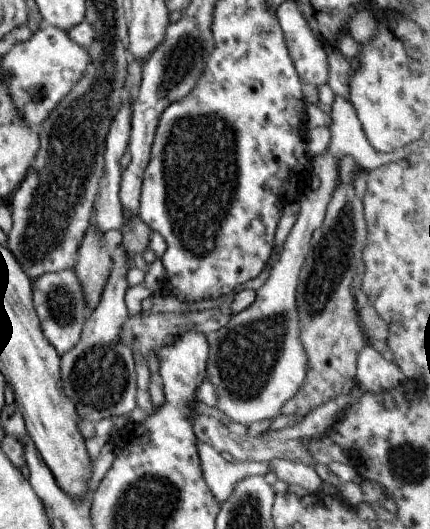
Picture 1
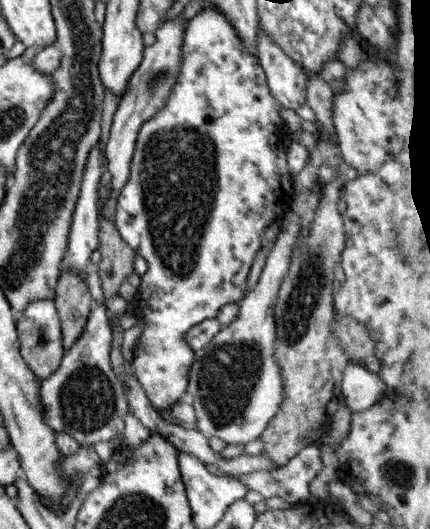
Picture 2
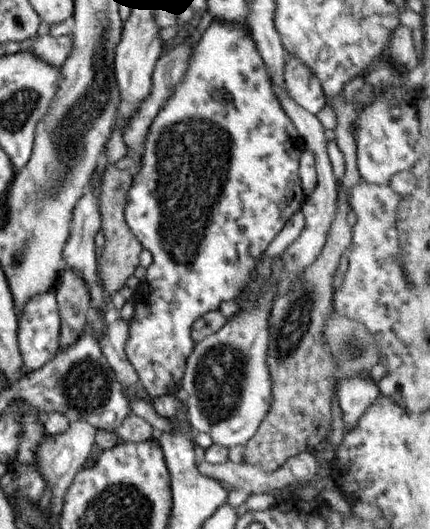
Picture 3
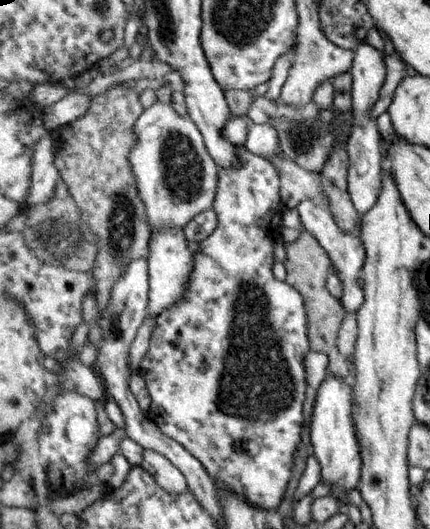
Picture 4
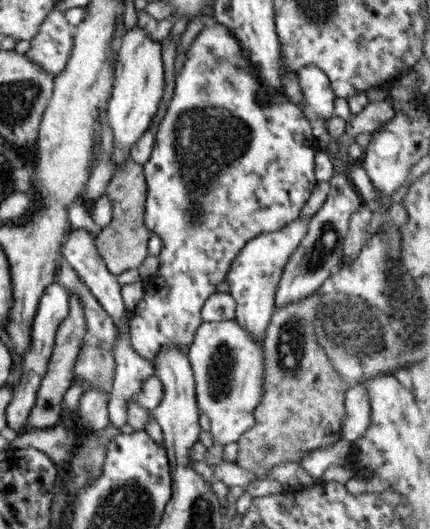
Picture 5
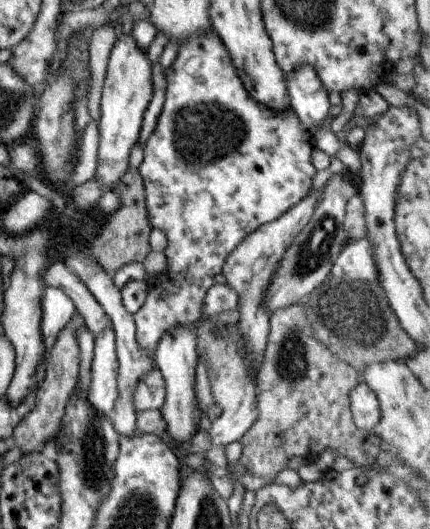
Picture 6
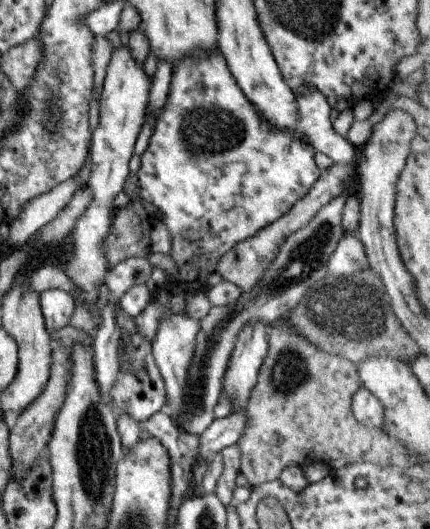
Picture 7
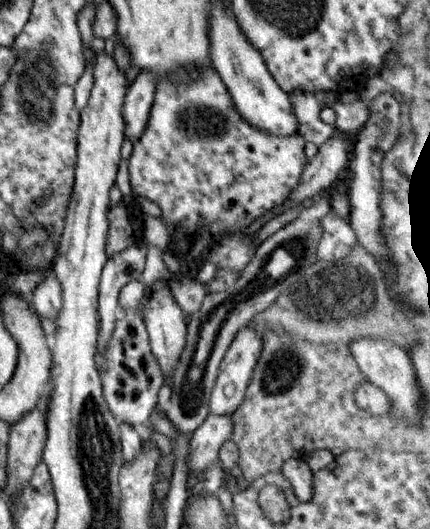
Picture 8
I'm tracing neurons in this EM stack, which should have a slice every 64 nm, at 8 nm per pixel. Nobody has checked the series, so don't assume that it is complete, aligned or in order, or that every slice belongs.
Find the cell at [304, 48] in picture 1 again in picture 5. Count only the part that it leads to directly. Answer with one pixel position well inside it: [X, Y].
[317, 99]

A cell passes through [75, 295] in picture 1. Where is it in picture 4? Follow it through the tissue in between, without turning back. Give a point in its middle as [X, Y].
[366, 163]

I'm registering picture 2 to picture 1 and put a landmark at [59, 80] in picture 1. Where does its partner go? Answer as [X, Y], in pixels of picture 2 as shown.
[37, 104]

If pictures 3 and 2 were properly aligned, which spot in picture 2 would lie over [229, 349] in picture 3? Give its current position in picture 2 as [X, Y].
[228, 351]

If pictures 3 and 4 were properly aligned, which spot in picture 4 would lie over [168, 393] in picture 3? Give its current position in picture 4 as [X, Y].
[222, 146]

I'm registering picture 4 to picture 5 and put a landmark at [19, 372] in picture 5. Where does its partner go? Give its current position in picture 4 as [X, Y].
[379, 116]

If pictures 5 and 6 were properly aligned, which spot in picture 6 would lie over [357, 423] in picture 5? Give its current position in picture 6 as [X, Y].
[364, 412]

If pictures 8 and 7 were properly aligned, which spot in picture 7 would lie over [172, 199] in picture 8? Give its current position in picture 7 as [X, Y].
[181, 205]

